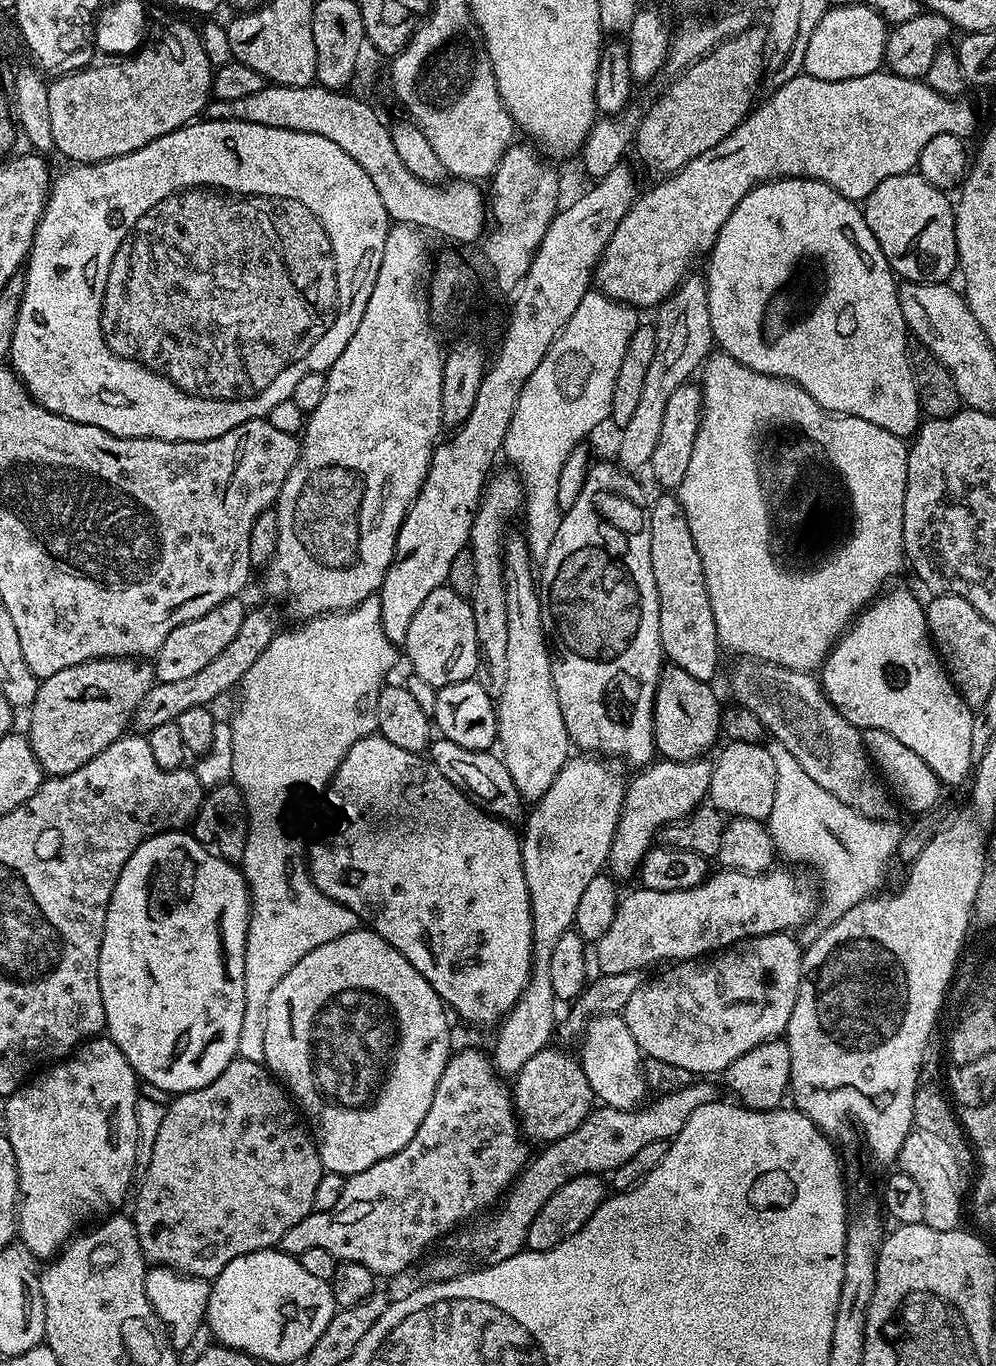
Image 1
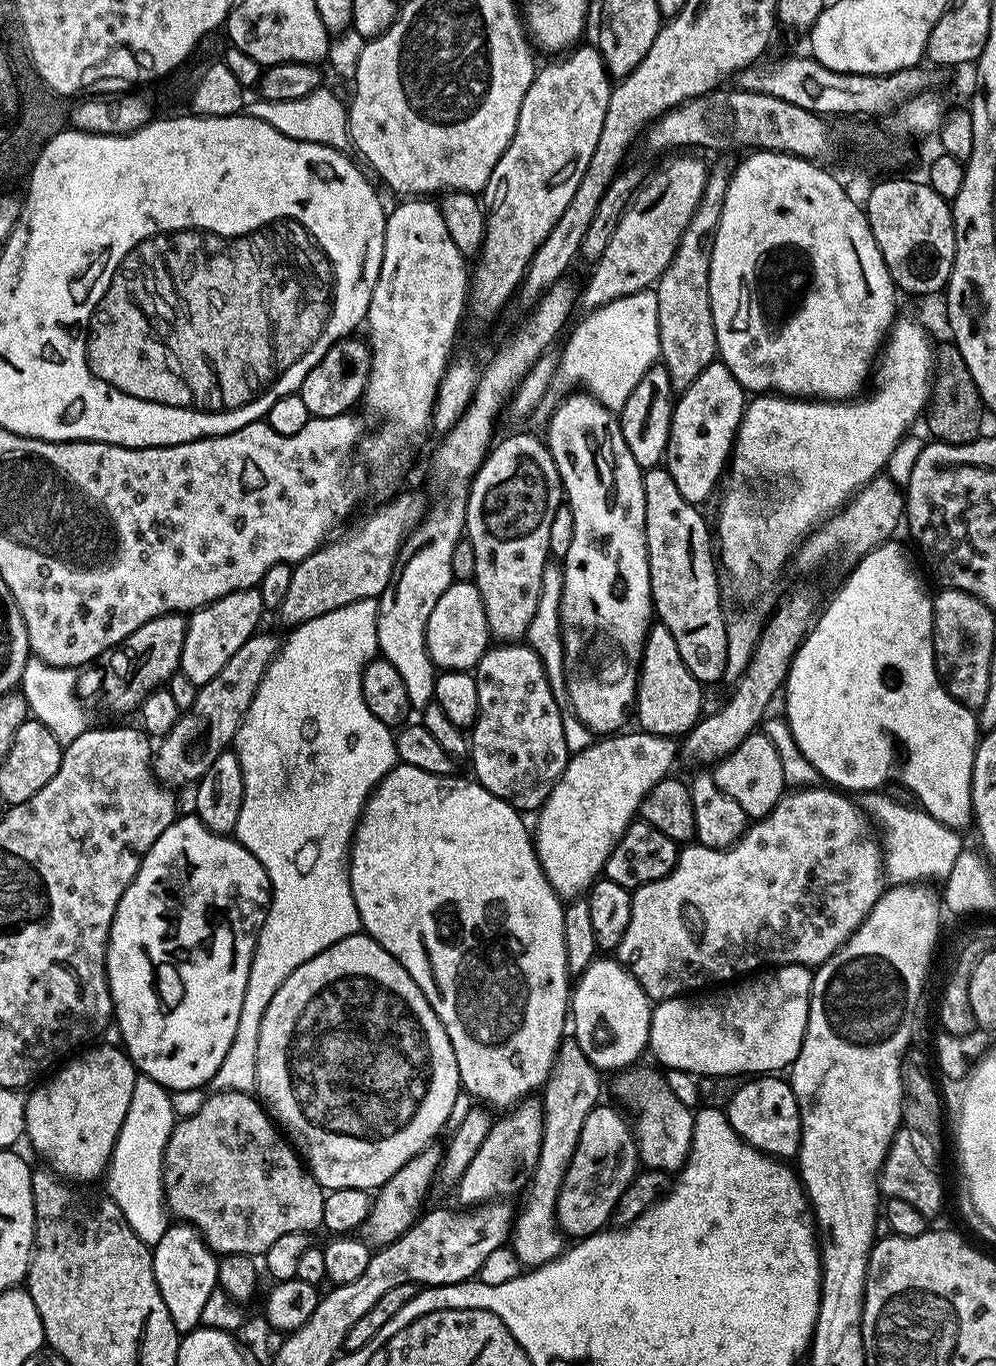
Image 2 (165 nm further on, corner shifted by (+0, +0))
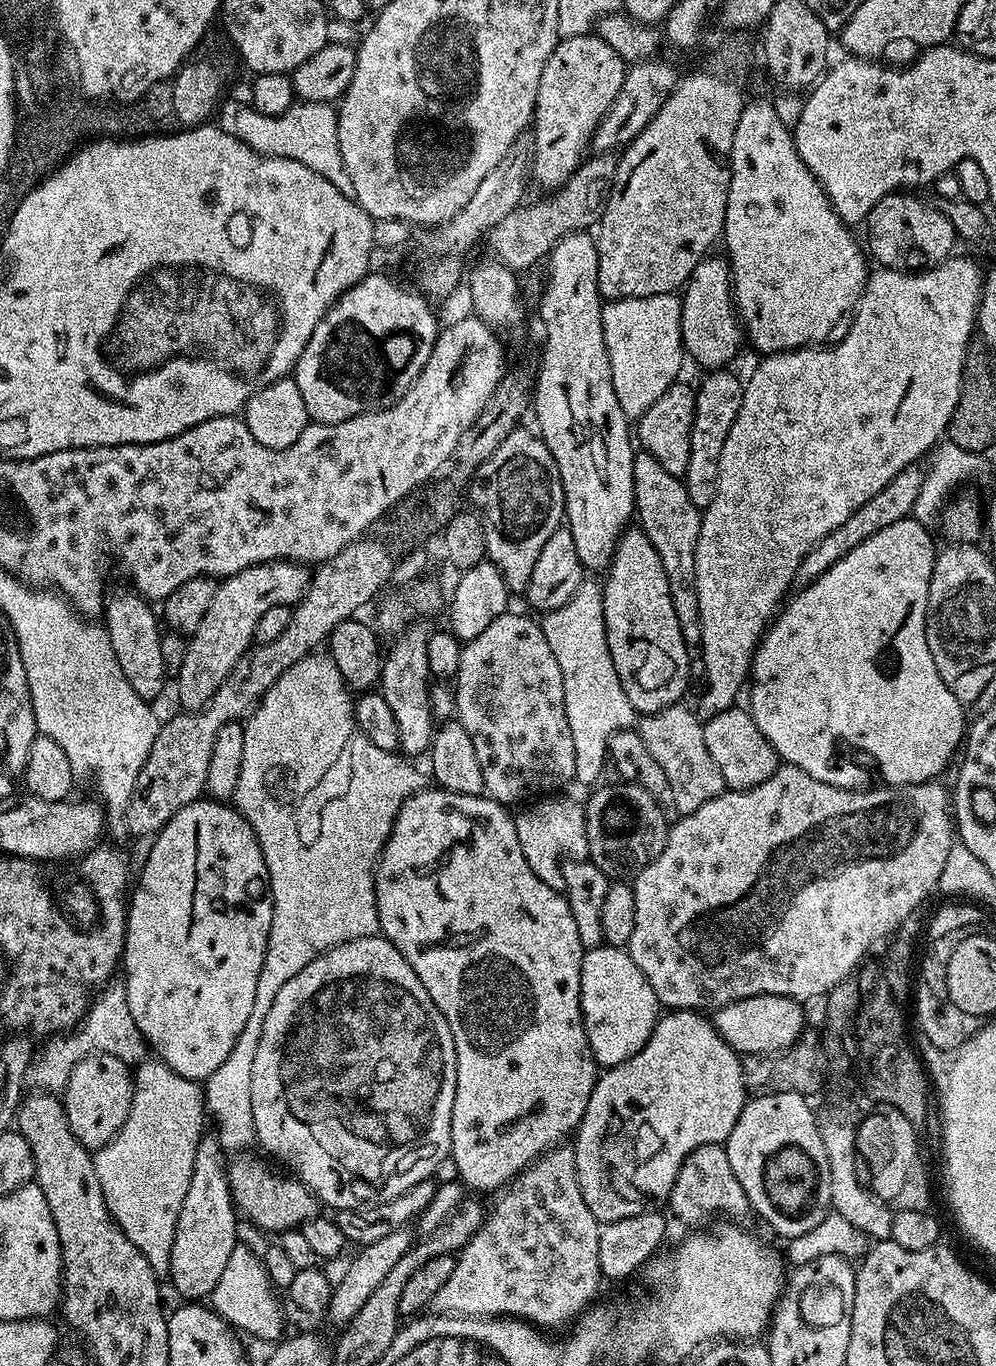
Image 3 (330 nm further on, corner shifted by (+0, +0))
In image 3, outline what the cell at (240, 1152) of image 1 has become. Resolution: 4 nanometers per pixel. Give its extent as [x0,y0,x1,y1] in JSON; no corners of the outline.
[226,1155,321,1234]

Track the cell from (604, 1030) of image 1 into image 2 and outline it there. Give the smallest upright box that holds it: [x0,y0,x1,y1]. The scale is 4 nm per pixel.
[616,1066,694,1174]

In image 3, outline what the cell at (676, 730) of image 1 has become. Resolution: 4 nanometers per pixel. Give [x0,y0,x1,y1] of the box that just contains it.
[602,528,690,714]

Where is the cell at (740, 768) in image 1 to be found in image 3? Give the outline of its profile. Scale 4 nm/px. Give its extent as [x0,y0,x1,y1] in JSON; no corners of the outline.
[703,707,782,790]

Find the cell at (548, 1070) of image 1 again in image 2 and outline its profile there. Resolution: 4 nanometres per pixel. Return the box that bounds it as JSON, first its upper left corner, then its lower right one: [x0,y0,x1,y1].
[455,1098,544,1206]

